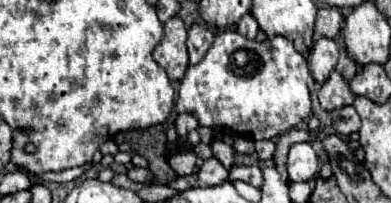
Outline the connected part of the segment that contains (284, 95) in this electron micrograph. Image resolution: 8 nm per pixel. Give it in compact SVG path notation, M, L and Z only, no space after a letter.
M238 31L218 33L206 57L198 65L190 65L178 91L178 113L190 111L204 127L228 127L236 135L254 139L272 139L306 121L310 115L310 93L306 85L308 77L306 59L284 37L274 37L264 43L248 41Z

